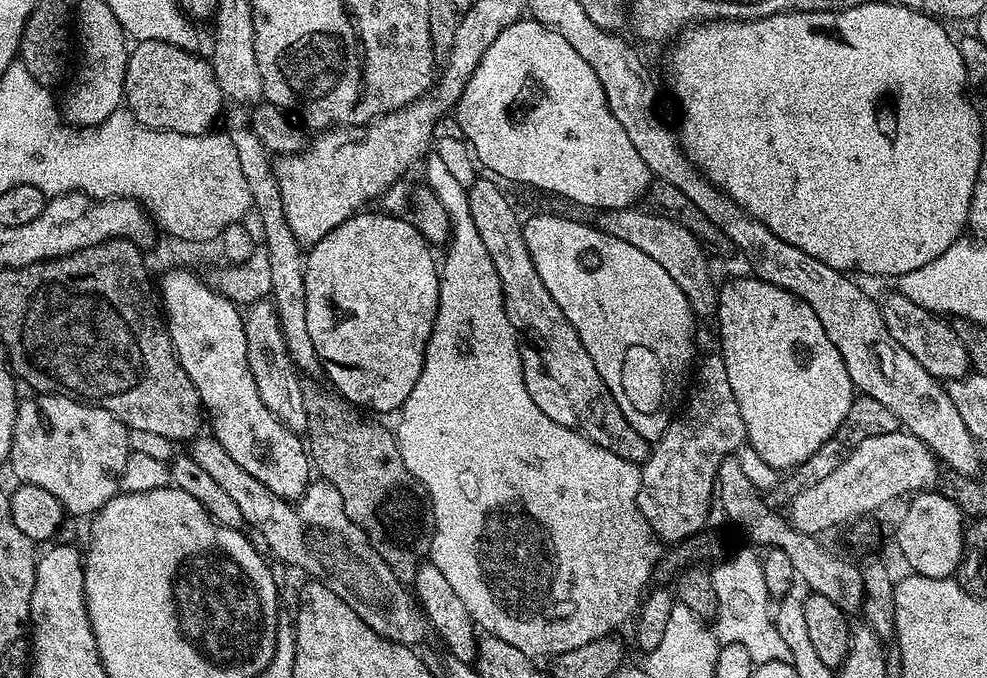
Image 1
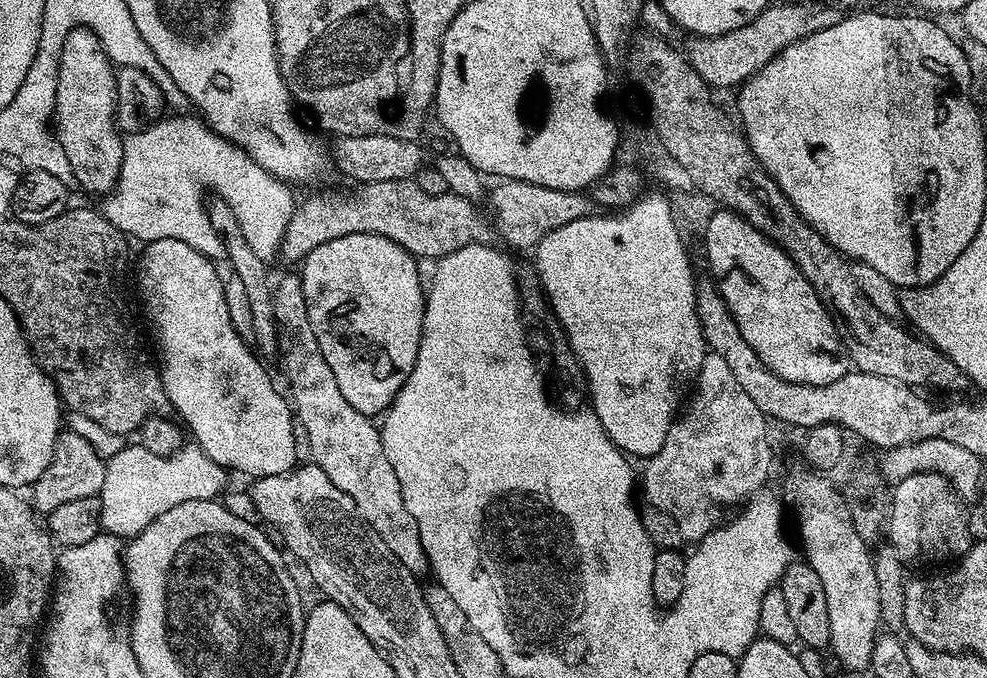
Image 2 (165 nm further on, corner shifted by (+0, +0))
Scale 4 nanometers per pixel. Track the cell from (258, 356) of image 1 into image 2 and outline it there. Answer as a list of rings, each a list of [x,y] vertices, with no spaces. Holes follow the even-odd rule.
[[[217,196],[213,197],[212,200],[206,206],[208,217],[211,225],[219,232],[224,241],[225,257],[230,260],[233,275],[238,276],[242,281],[242,286],[245,287],[246,298],[249,299],[250,310],[253,313],[255,336],[253,343],[263,357],[269,358],[268,356],[274,356],[279,351],[279,348],[277,346],[276,319],[274,318],[273,310],[272,293],[274,288],[268,276],[267,261],[260,259],[258,254],[251,249],[250,244],[246,242],[245,235],[242,234],[241,227],[238,224],[238,218],[235,217],[229,204]]]

